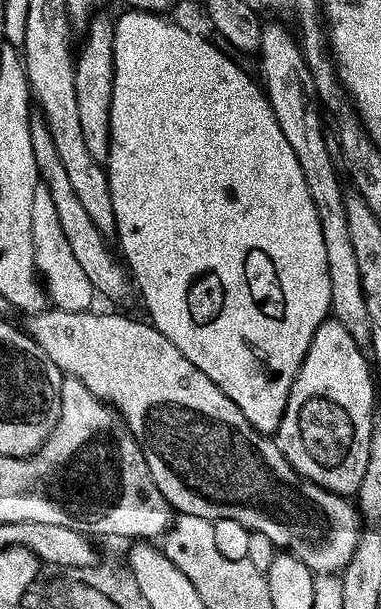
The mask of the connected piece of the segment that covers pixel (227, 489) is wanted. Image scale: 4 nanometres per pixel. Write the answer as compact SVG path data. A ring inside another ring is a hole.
M43 309L28 319L27 333L63 375L78 378L97 398L109 403L121 415L147 460L147 468L159 492L163 492L174 511L210 520L230 518L253 524L257 506L269 514L277 502L276 545L284 553L301 560L314 575L333 576L344 570L361 538L363 519L358 507L348 497L306 482L284 456L278 457L276 478L272 468L261 462L258 439L247 416L243 416L235 403L148 321L140 322L125 314L88 314L85 310L88 309Z

